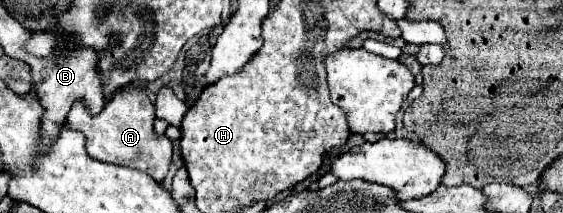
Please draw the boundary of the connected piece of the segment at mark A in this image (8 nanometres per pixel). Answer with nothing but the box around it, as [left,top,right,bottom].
[67,87,173,183]

